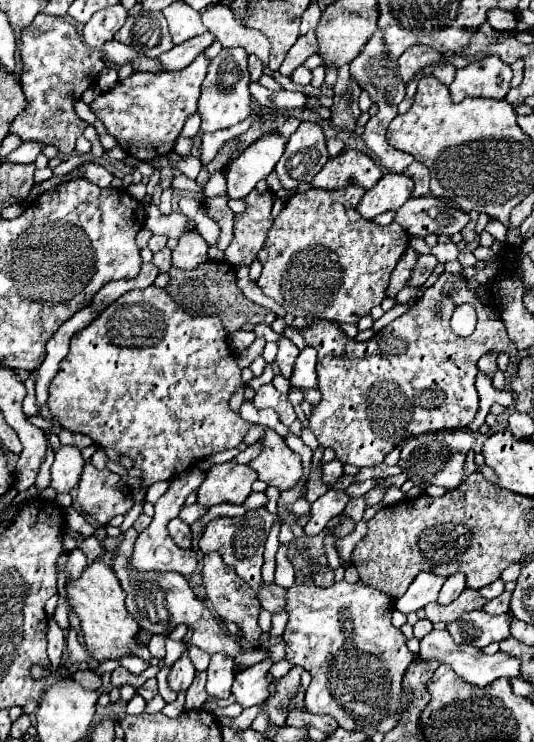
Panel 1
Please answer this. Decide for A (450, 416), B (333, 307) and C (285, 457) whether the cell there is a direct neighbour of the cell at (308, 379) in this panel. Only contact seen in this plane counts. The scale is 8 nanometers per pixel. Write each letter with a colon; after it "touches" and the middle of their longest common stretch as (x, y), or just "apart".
A: touches (315, 364)
B: apart
C: apart

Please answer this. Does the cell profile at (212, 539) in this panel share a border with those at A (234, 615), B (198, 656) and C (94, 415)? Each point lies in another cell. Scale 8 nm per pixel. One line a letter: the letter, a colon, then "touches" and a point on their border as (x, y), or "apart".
A: touches (227, 564)
B: apart
C: apart

